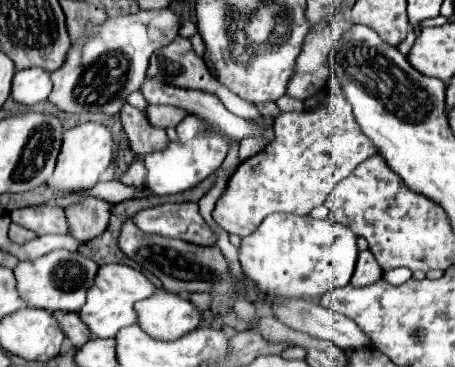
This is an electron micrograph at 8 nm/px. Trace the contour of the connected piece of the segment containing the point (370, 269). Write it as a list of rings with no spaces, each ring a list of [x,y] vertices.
[[[364,250],[360,252],[358,256],[358,262],[356,262],[356,270],[354,270],[354,276],[350,280],[352,286],[356,288],[362,288],[362,286],[370,286],[378,280],[382,280],[382,268],[378,266],[378,262],[374,260],[374,254],[370,250]]]

